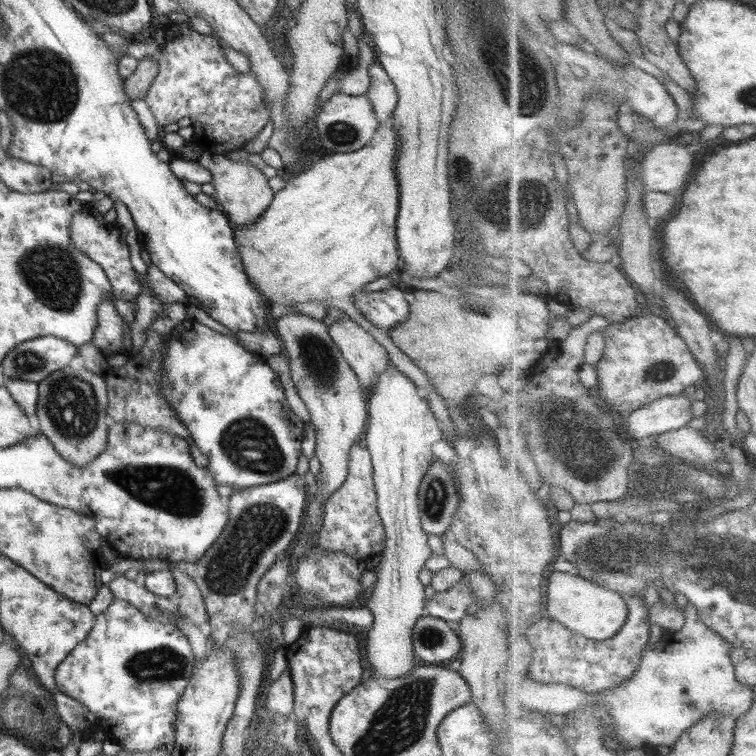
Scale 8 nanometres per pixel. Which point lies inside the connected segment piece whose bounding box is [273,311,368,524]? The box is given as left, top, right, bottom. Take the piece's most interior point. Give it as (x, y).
(331, 391)

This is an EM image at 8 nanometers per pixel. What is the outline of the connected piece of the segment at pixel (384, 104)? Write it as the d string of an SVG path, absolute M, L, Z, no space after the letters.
M374 62L368 68L368 74L371 78L366 97L372 101L372 109L378 117L378 124L382 123L392 116L396 104L398 104L398 91L394 81L390 79L384 67Z

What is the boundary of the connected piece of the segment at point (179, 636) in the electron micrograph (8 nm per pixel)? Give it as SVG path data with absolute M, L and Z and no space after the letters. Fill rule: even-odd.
M114 599L104 612L95 615L95 624L86 639L62 659L55 671L55 684L98 718L99 728L107 738L129 752L146 753L161 747L171 748L178 702L192 677L194 663L196 658L188 638L176 625L150 621L130 603Z

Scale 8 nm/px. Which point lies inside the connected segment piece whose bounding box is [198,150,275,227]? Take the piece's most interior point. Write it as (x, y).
(242, 193)

